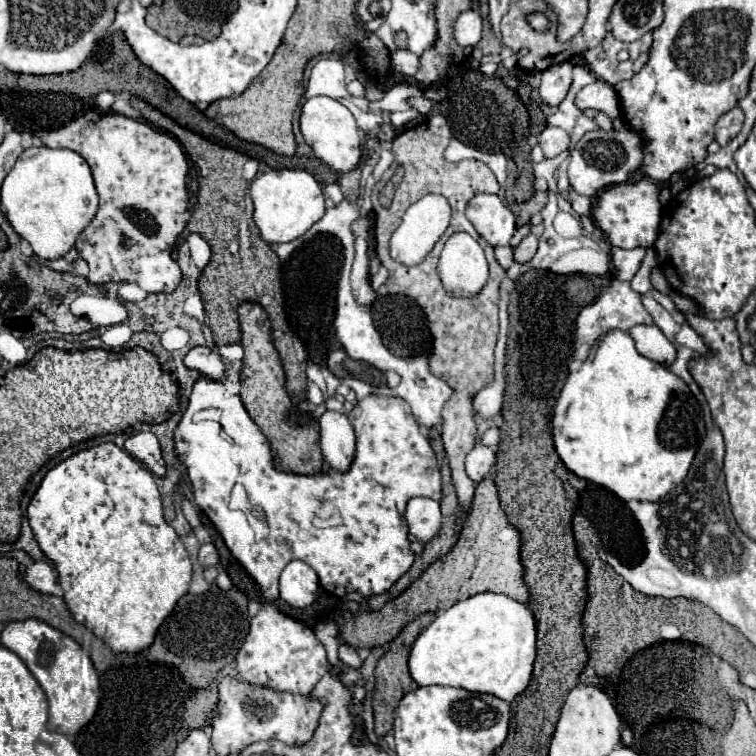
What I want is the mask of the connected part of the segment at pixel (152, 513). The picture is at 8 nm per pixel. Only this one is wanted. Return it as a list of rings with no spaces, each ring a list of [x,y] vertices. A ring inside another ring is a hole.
[[[104,442],[98,444],[94,448],[86,448],[78,454],[72,454],[70,458],[66,458],[64,462],[60,462],[58,466],[54,466],[42,480],[40,488],[36,490],[30,506],[28,506],[28,520],[32,522],[32,532],[34,538],[42,550],[44,556],[48,556],[56,570],[58,570],[58,580],[60,580],[60,588],[64,594],[64,600],[74,616],[76,622],[82,622],[86,628],[90,628],[98,638],[102,638],[116,654],[136,654],[144,648],[148,648],[156,636],[156,630],[160,628],[160,624],[164,622],[164,618],[174,610],[176,602],[188,592],[190,586],[190,578],[192,578],[192,564],[188,558],[186,548],[182,546],[178,534],[172,530],[172,526],[164,520],[164,510],[162,510],[162,498],[158,492],[158,486],[152,478],[152,472],[144,468],[144,464],[140,464],[136,458],[132,458],[126,450],[118,448],[114,442]]]

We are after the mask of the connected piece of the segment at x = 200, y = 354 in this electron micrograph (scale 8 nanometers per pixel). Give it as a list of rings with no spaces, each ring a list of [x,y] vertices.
[[[196,346],[196,348],[192,348],[192,350],[186,354],[184,364],[186,364],[186,368],[200,372],[200,376],[210,378],[210,380],[216,380],[216,382],[220,382],[220,380],[224,378],[224,372],[226,372],[226,366],[224,366],[220,354],[212,352],[212,350],[206,348],[206,346]]]

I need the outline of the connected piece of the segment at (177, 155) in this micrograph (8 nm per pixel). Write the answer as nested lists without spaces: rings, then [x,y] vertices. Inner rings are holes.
[[[96,108],[86,110],[80,118],[58,130],[36,132],[36,136],[48,148],[68,148],[78,152],[92,170],[96,192],[100,196],[100,206],[94,220],[76,240],[78,256],[86,260],[90,268],[86,280],[90,284],[136,282],[146,292],[172,292],[182,280],[182,272],[172,258],[172,248],[186,228],[186,214],[190,208],[190,196],[186,188],[188,160],[180,142],[170,134],[148,126],[146,122],[138,122],[116,112],[102,114]]]

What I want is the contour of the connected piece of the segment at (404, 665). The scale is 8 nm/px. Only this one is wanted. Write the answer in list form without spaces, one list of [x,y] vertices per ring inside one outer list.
[[[422,614],[418,618],[414,618],[410,624],[404,626],[404,630],[390,642],[388,652],[378,660],[376,666],[376,688],[374,688],[374,696],[372,696],[372,708],[374,708],[374,730],[376,736],[386,736],[392,730],[392,720],[394,720],[394,710],[398,706],[398,702],[404,698],[404,694],[408,694],[410,690],[416,690],[418,684],[412,680],[412,676],[408,674],[408,654],[410,648],[414,644],[414,640],[418,638],[418,634],[434,620],[434,614]]]

